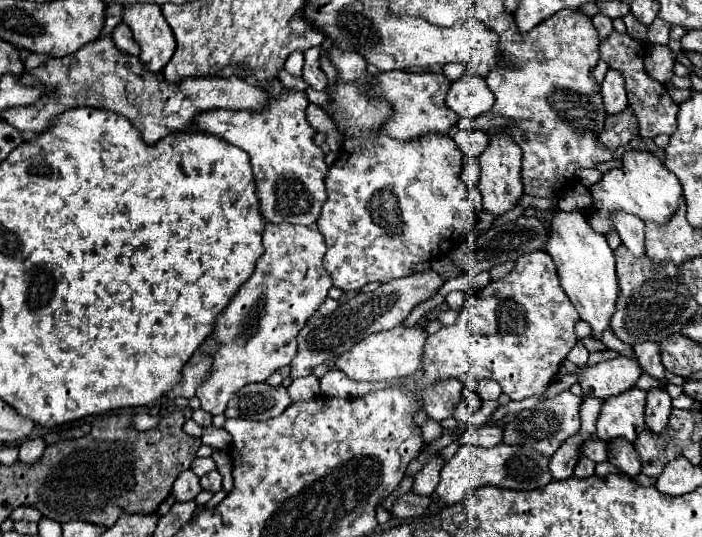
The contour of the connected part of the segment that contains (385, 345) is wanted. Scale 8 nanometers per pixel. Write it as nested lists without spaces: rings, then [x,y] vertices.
[[[395,327],[389,331],[379,331],[375,335],[365,337],[357,345],[353,345],[347,353],[337,359],[337,369],[341,369],[353,381],[391,381],[409,377],[411,373],[423,369],[423,349],[427,343],[427,331],[421,327]]]

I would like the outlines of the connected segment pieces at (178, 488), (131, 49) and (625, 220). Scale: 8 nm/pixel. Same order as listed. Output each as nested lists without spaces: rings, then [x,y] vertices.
[[[191,469],[183,471],[177,477],[177,481],[173,483],[173,491],[171,491],[171,495],[173,495],[175,501],[193,501],[199,493],[201,493],[199,477]]]
[[[123,23],[117,25],[117,29],[113,31],[111,39],[113,39],[115,47],[117,47],[121,53],[127,53],[127,55],[139,55],[139,51],[141,51],[141,49],[139,49],[139,43],[133,39],[129,27],[123,25]]]
[[[617,213],[615,217],[615,229],[623,241],[623,245],[635,255],[645,255],[645,223],[629,213]]]

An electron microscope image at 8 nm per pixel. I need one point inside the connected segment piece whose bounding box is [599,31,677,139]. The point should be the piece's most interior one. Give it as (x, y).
(656, 112)

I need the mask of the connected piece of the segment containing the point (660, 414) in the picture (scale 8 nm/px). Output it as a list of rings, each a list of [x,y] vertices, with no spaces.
[[[653,387],[647,391],[647,405],[645,405],[645,425],[653,433],[661,433],[667,427],[671,413],[671,397],[665,389]]]

